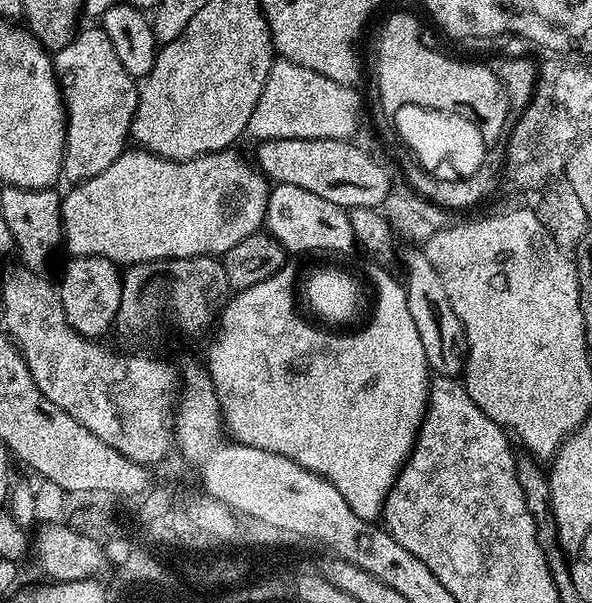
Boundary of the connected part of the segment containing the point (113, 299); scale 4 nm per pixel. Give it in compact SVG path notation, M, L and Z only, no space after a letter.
M73 255L67 260L64 276L58 279L62 309L66 309L66 321L78 334L87 339L99 340L108 330L113 330L116 315L122 301L122 271L117 264L97 255Z

